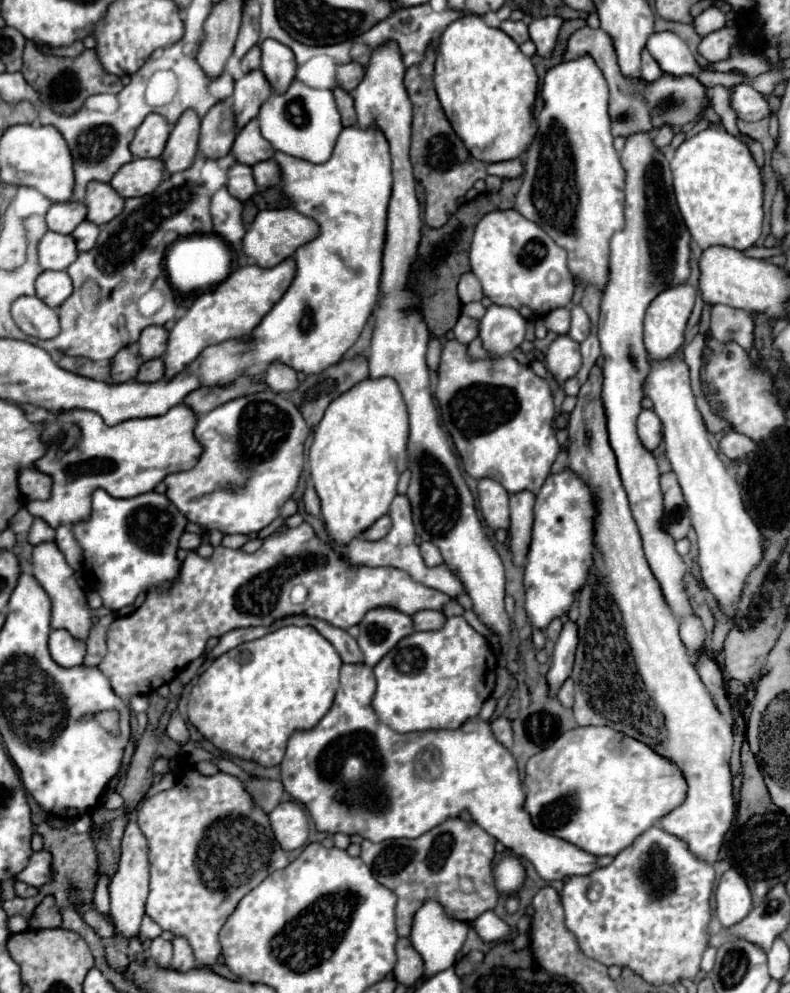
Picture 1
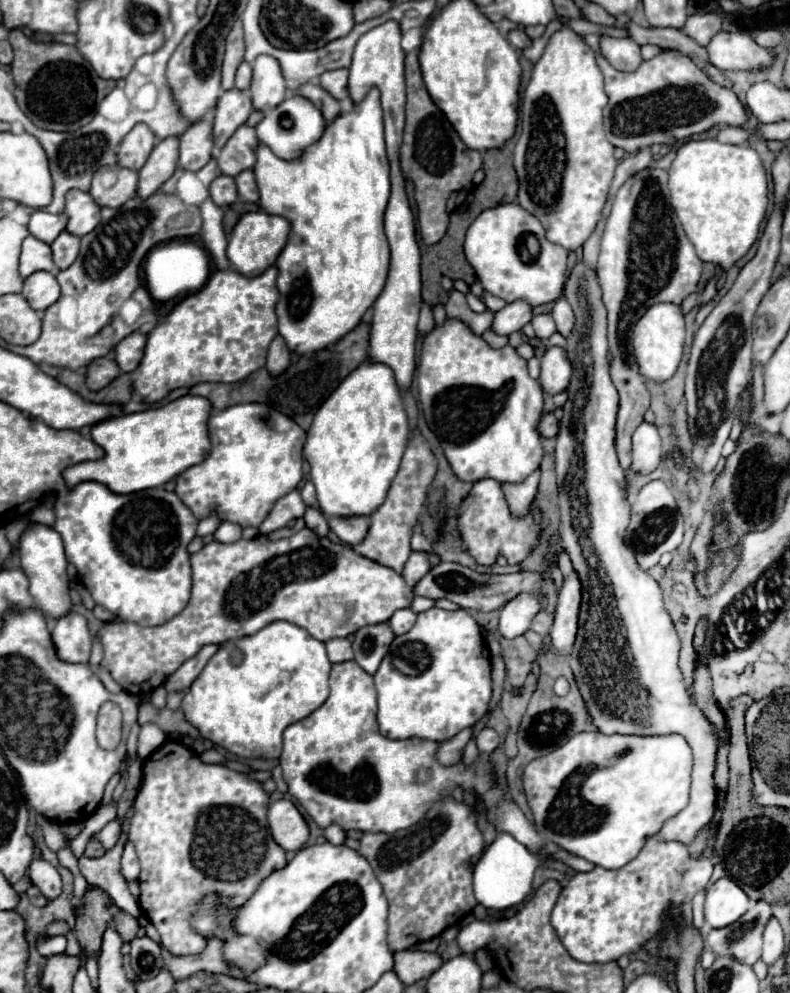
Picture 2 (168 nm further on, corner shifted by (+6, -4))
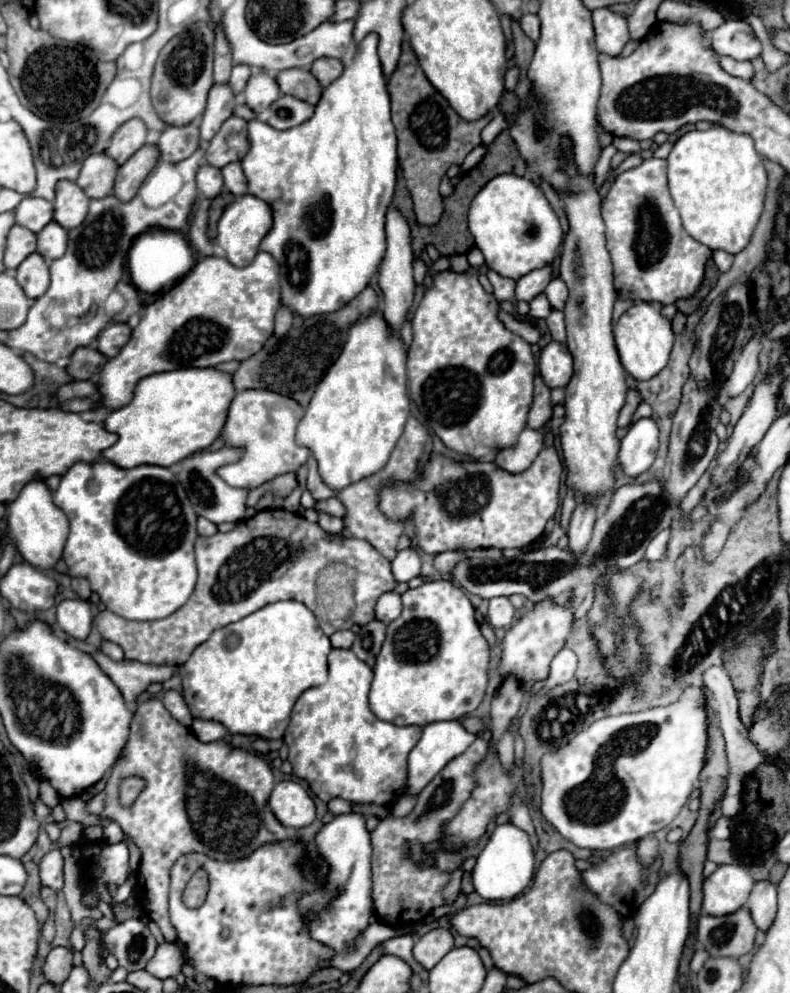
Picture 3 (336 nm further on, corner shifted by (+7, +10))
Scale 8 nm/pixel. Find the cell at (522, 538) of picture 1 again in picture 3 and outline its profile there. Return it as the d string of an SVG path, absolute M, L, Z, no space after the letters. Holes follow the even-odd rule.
M525 428L521 432L519 444L515 448L499 450L495 464L499 468L503 468L505 472L519 474L519 472L525 472L533 464L535 456L539 456L541 450L543 450L543 434L539 430Z

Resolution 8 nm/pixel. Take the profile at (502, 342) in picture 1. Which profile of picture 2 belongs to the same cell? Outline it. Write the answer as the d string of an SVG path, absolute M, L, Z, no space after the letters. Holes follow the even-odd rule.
M516 300L510 302L508 306L504 306L502 310L496 312L494 322L492 322L492 330L498 334L512 334L522 330L524 324L528 324L532 320L532 306L526 300Z

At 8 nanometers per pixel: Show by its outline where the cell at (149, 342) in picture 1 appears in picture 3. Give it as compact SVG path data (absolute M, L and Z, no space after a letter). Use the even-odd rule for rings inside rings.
M113 322L109 328L105 328L99 338L97 338L97 350L103 352L109 358L115 358L119 354L119 348L123 348L123 344L127 344L127 340L131 338L133 328L125 322Z

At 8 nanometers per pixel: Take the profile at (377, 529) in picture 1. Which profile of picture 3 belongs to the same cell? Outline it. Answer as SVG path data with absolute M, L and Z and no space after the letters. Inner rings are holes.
M329 498L329 500L325 500L325 502L317 502L315 504L315 508L317 510L325 510L327 514L331 514L331 516L337 516L337 518L343 518L345 516L345 508L343 508L343 502L339 500L339 498Z

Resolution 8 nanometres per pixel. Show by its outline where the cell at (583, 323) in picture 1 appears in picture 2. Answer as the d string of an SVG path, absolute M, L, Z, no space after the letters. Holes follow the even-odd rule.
M562 296L554 302L552 318L554 318L556 328L558 328L560 334L568 336L568 334L572 332L572 326L574 326L574 314L572 314L572 308L568 306L568 302L566 302Z

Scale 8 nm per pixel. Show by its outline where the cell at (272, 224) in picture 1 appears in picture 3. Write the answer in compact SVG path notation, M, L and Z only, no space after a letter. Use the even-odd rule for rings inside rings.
M243 194L225 208L217 224L217 244L227 252L227 260L233 266L247 266L259 252L259 244L269 230L271 230L271 206L251 194Z

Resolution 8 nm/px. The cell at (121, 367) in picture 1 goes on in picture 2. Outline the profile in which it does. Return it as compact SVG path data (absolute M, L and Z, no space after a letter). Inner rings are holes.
M96 358L86 368L86 386L90 390L102 390L118 374L120 374L120 368L116 366L116 362L112 358Z

